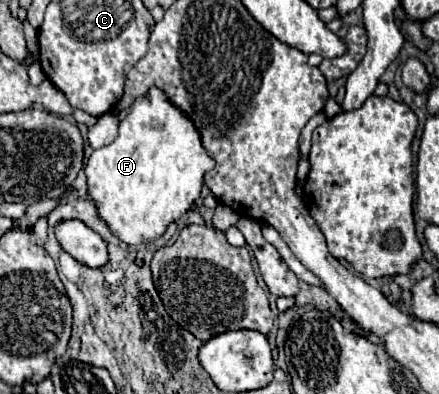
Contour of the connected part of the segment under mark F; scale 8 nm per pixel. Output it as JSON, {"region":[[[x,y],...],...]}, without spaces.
{"region":[[[151,88],[147,96],[135,100],[127,118],[119,122],[119,136],[111,144],[95,150],[87,160],[87,190],[97,206],[97,216],[109,226],[113,236],[135,246],[163,236],[165,228],[191,208],[201,194],[203,176],[213,164],[215,160],[207,156],[193,122],[189,122],[189,118],[185,118],[185,114],[175,108],[159,88]]]}

